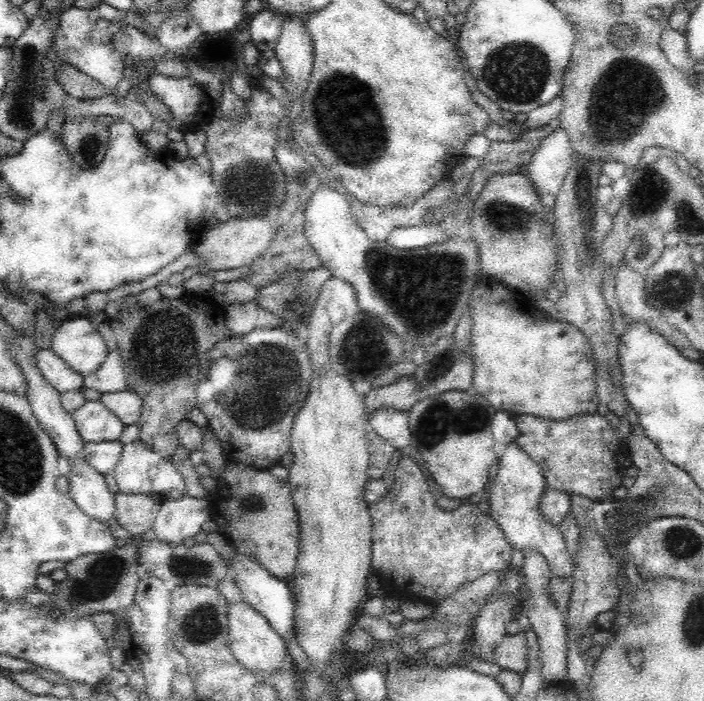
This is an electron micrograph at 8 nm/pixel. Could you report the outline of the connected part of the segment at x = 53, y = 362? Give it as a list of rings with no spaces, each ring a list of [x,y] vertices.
[[[51,348],[38,349],[36,360],[43,377],[60,394],[83,386],[83,375],[68,366]]]

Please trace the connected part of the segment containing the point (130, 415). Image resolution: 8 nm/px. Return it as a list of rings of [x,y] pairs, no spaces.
[[[130,389],[122,392],[102,393],[100,401],[125,427],[136,425],[140,419],[142,404],[140,396]]]

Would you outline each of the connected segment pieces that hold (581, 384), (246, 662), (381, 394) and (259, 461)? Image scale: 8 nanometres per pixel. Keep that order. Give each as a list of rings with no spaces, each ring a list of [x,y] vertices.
[[[488,280],[488,290],[474,290],[469,302],[471,311],[471,355],[474,363],[473,387],[496,411],[509,414],[528,414],[537,418],[563,420],[575,414],[597,412],[595,360],[592,345],[572,324],[540,312],[533,298],[518,290]]]
[[[244,600],[228,606],[229,646],[236,660],[248,671],[270,673],[289,662],[285,641],[272,629],[268,620]]]
[[[408,375],[393,384],[372,388],[364,395],[364,403],[369,411],[369,416],[382,408],[409,412],[419,399],[417,391],[418,387],[414,383],[414,377]]]
[[[285,323],[276,329],[254,329],[248,332],[246,336],[231,336],[216,344],[208,352],[212,360],[220,360],[224,356],[234,358],[240,362],[240,372],[236,376],[236,384],[240,386],[238,390],[232,390],[226,396],[226,402],[216,400],[216,390],[214,390],[214,400],[210,402],[210,392],[208,390],[197,390],[198,400],[202,398],[196,408],[200,409],[208,419],[207,425],[212,432],[220,439],[222,444],[223,455],[226,461],[240,461],[251,464],[253,467],[262,469],[270,468],[279,464],[282,456],[289,451],[291,445],[291,428],[296,414],[304,406],[305,398],[309,393],[312,379],[315,377],[312,361],[307,351],[307,343],[304,343],[294,330],[290,330]]]

